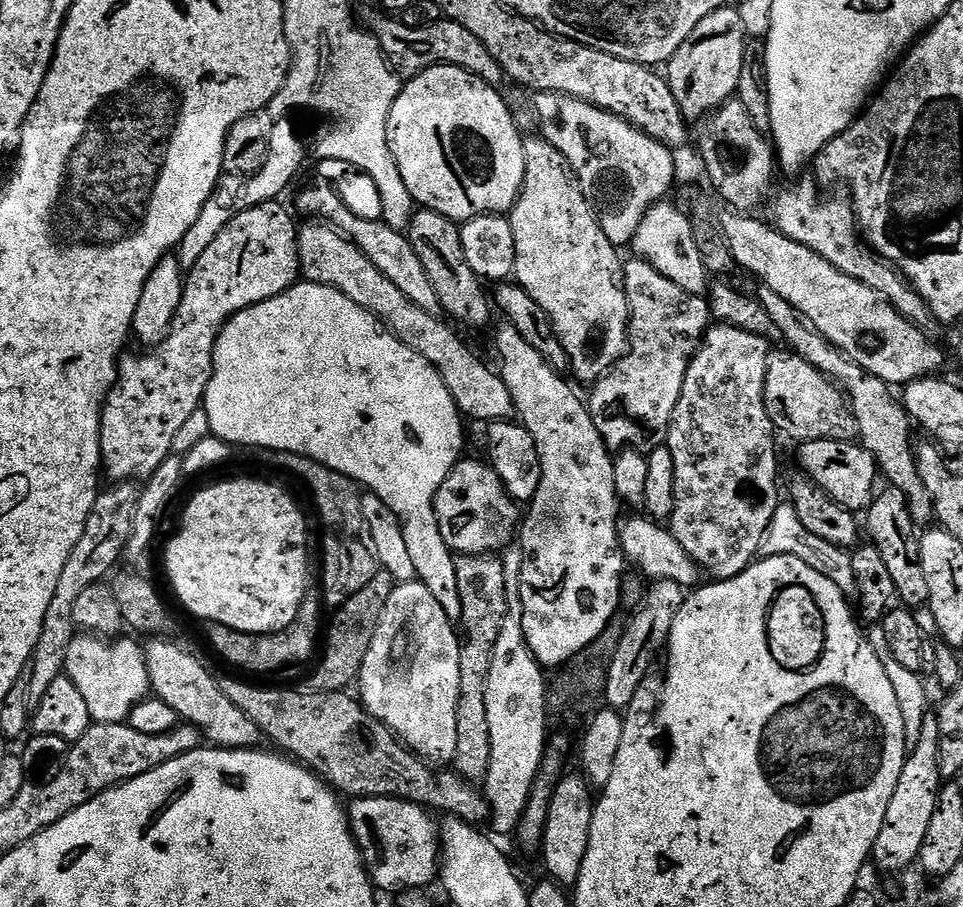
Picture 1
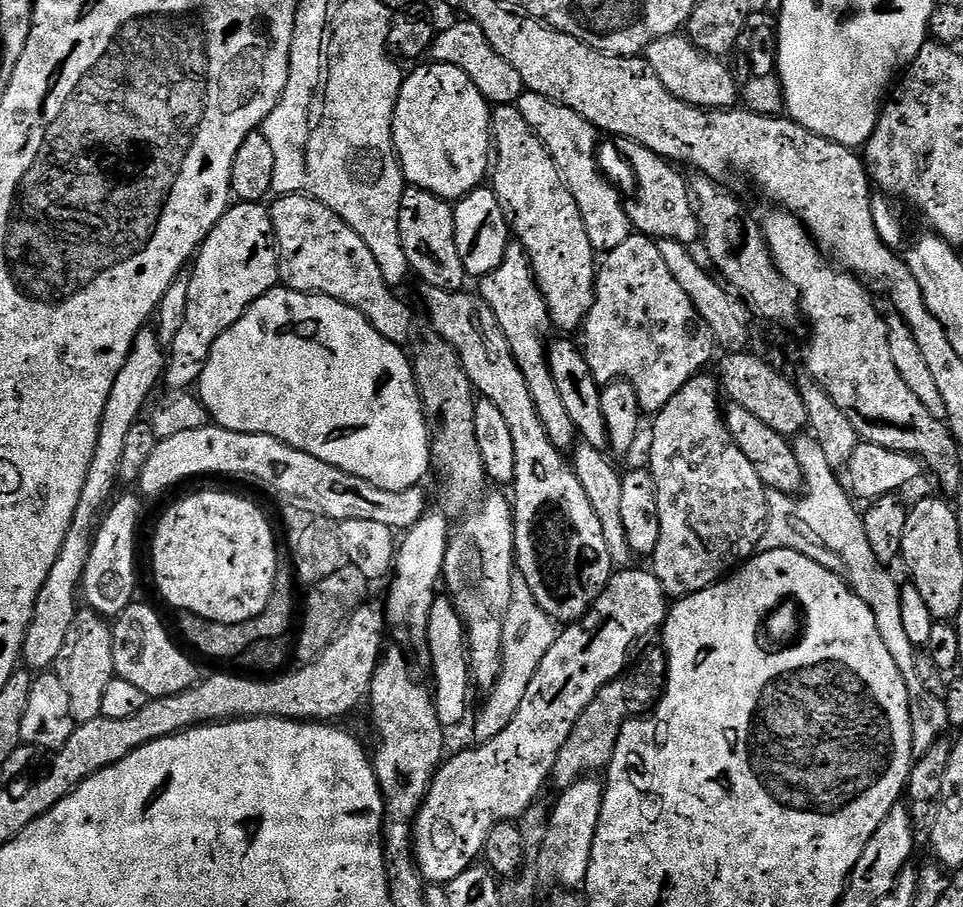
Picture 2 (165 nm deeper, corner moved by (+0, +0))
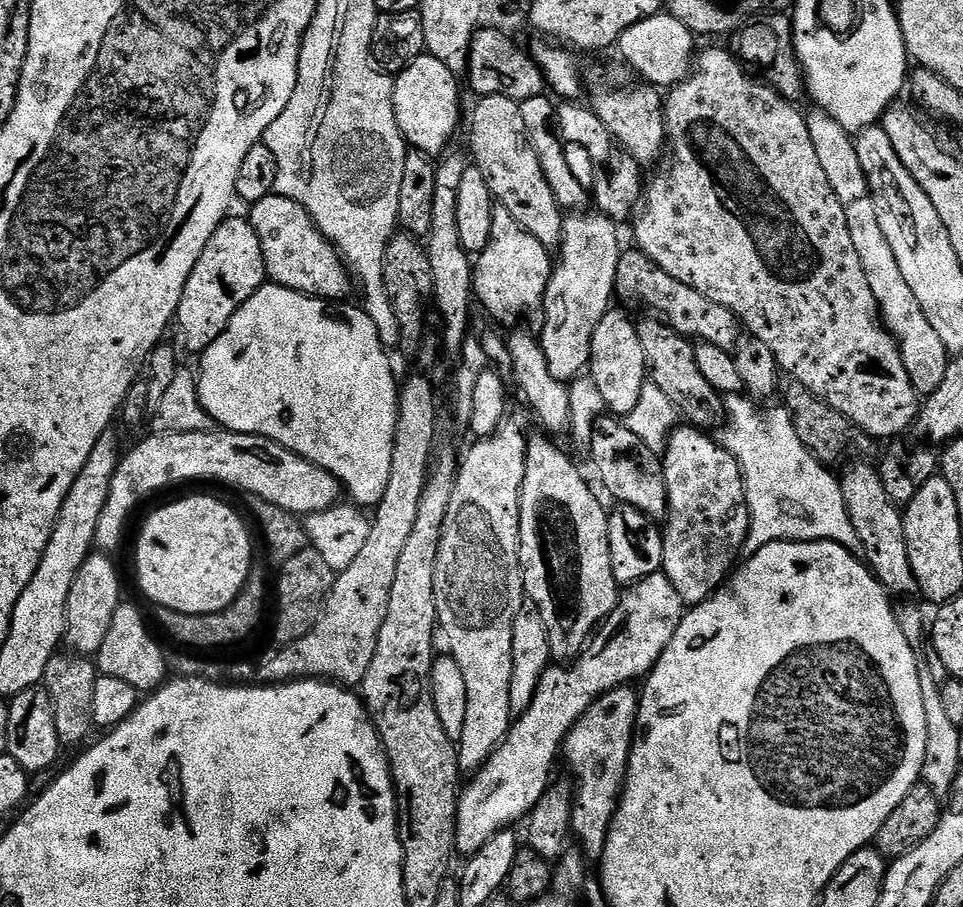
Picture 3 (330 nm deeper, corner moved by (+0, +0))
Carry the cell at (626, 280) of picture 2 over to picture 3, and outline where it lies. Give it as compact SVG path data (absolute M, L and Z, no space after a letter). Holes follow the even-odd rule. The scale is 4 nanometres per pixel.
M624 250L620 253L615 290L615 295L619 297L619 299L620 296L624 300L640 299L646 307L653 308L653 310L656 311L653 313L663 317L667 327L673 328L680 336L689 337L696 342L713 344L727 352L732 352L733 349L735 349L736 345L739 344L742 339L742 325L737 316L730 310L726 310L726 306L718 306L718 302L710 302L710 298L698 294L698 290L694 290L690 286L678 282L678 278L670 278L670 274L666 274L666 270L659 268L645 252L639 250L631 251L632 252L628 252L628 250Z

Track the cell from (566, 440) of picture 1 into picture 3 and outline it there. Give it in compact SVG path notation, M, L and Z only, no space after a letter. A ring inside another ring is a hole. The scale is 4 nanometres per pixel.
M493 207L490 222L490 242L486 250L475 257L472 270L472 291L475 299L496 320L512 320L515 316L539 313L544 306L544 295L554 267L553 253L530 230L518 226L510 218L510 210Z

